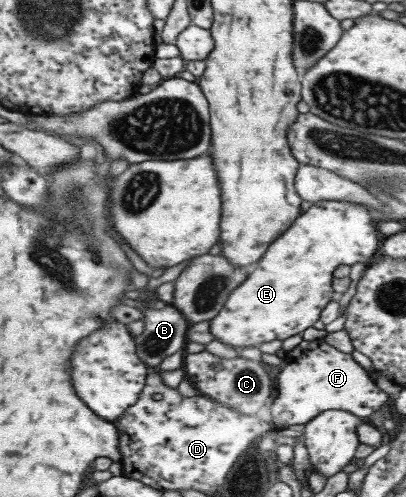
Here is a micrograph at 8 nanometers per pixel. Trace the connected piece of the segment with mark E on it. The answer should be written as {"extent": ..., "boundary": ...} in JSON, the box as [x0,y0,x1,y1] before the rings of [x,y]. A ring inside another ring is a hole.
{"extent":[208,200,378,347],"boundary":[[[317,200],[305,212],[301,212],[292,224],[276,239],[273,240],[253,265],[256,266],[250,274],[226,297],[224,305],[214,318],[208,322],[208,332],[214,340],[232,346],[256,347],[261,343],[302,334],[306,328],[312,327],[319,320],[321,310],[328,301],[336,296],[331,290],[332,271],[345,264],[350,266],[355,262],[366,263],[378,253],[377,221],[372,219],[365,207],[356,203],[339,200]]]}

